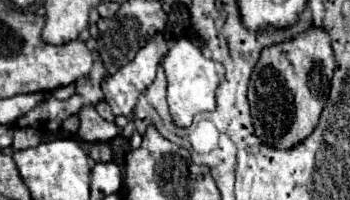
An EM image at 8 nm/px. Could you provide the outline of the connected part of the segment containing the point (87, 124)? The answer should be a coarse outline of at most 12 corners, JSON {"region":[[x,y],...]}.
{"region":[[82,107],[78,135],[106,143],[122,133],[94,107]]}

